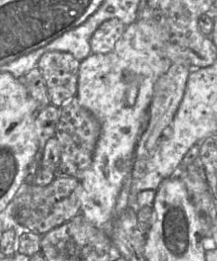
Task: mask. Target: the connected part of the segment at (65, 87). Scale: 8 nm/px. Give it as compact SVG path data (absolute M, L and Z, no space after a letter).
M46 52L39 59L38 68L45 80L51 104L61 108L76 96L80 61L72 54Z

